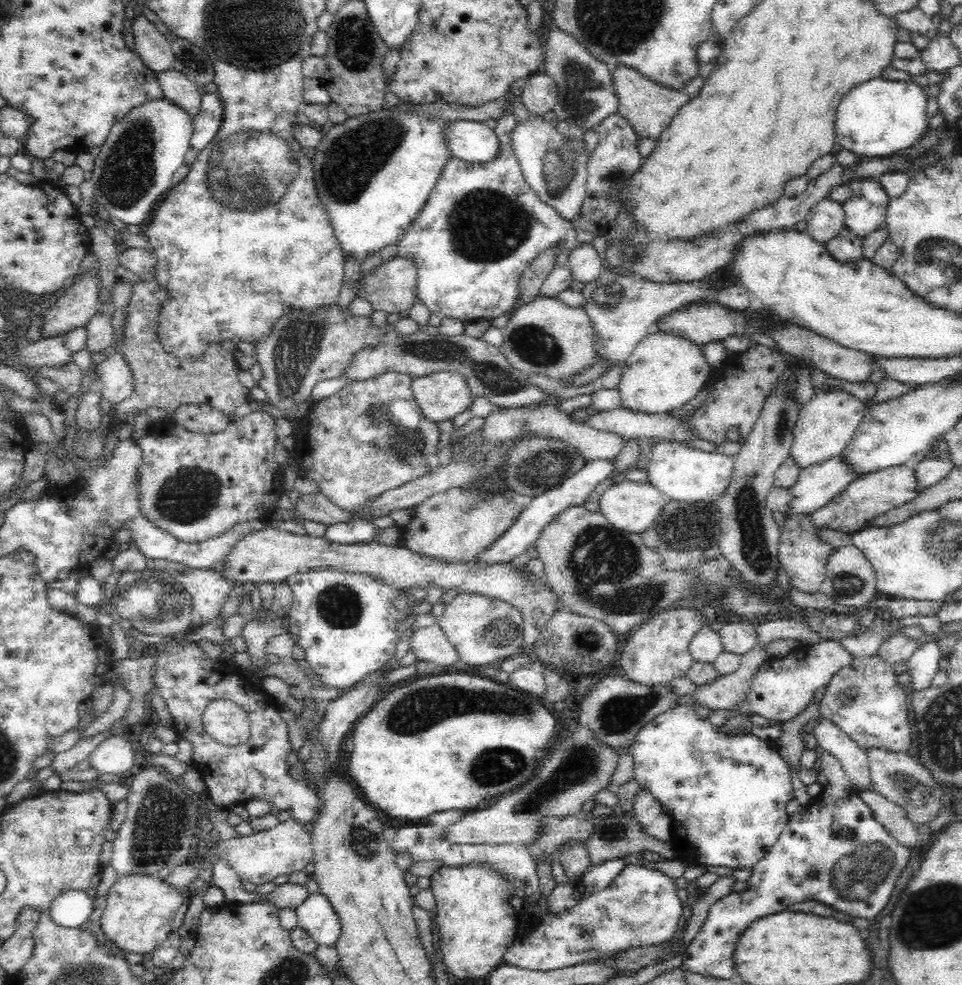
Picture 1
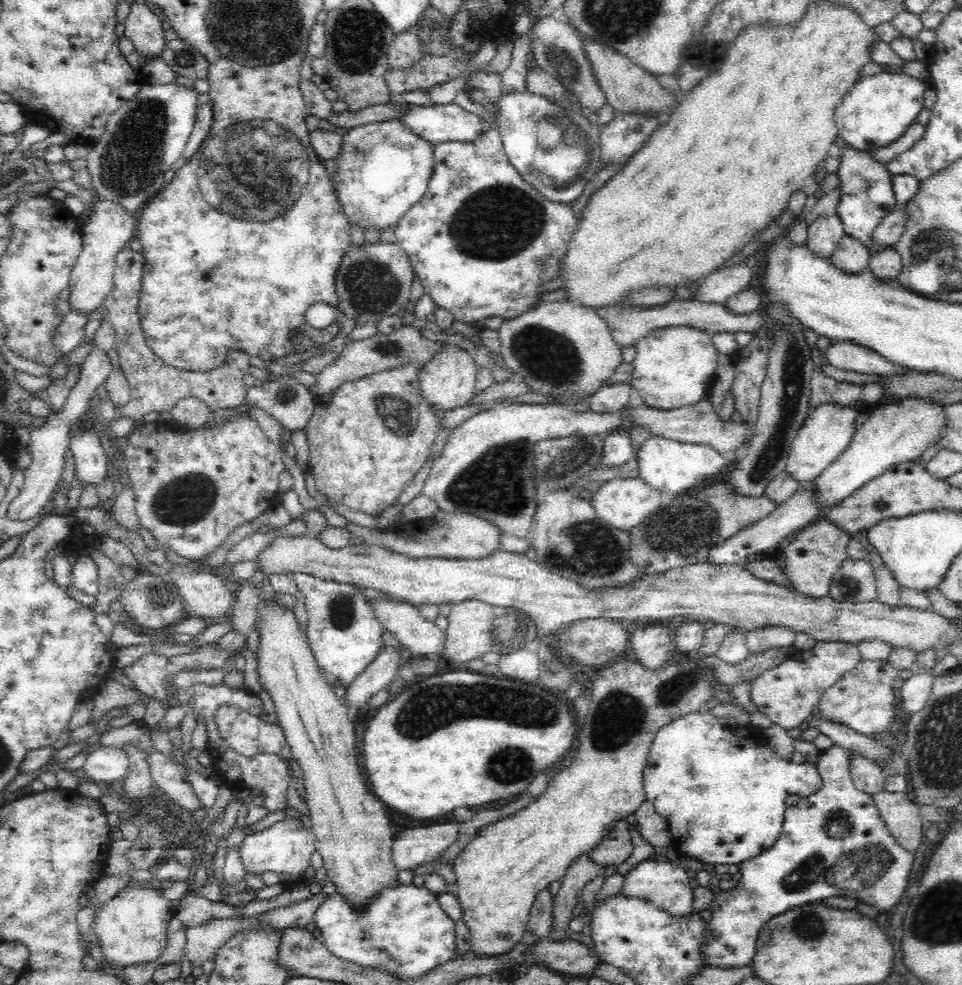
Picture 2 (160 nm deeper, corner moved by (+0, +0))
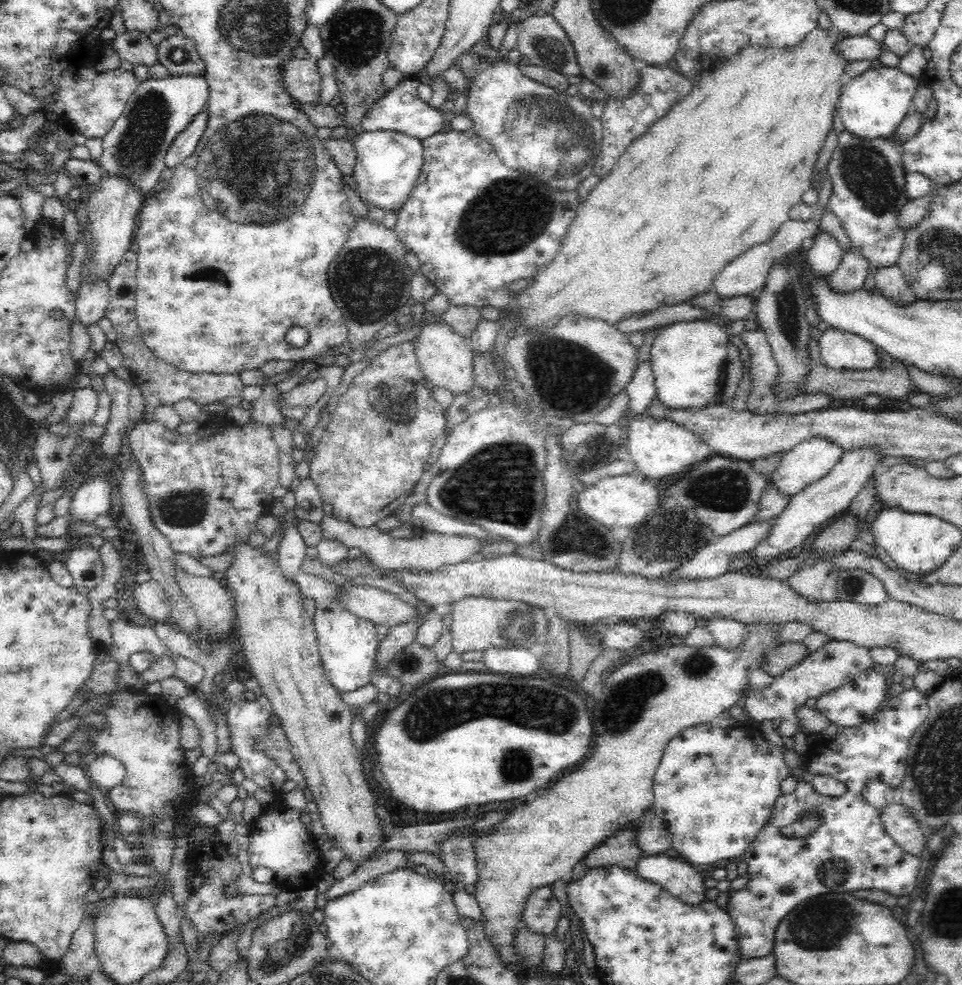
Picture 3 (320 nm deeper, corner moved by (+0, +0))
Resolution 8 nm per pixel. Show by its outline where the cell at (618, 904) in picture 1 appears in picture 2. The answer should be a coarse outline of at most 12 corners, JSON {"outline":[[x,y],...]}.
{"outline":[[644,859],[622,895],[646,899],[671,918],[692,912],[687,869]]}

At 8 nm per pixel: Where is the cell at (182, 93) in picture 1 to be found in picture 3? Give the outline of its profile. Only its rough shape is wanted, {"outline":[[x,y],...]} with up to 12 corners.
{"outline":[[126,31],[106,44],[121,61],[158,62],[148,32]]}

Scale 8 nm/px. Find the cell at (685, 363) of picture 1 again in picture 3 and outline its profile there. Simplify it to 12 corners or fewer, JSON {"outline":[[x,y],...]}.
{"outline":[[712,318],[675,322],[650,350],[656,399],[718,398],[729,337]]}

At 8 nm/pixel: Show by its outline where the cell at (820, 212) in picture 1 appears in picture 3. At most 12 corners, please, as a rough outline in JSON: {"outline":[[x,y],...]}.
{"outline":[[830,233],[815,235],[807,262],[830,276],[842,262],[842,247]]}

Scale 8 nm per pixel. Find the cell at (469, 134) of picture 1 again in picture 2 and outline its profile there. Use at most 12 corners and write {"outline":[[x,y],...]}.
{"outline":[[402,103],[401,124],[430,141],[471,142],[485,129],[456,103]]}

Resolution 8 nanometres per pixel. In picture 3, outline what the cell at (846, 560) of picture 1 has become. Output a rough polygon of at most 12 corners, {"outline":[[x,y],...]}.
{"outline":[[840,571],[840,601],[878,605],[889,598],[870,571]]}

